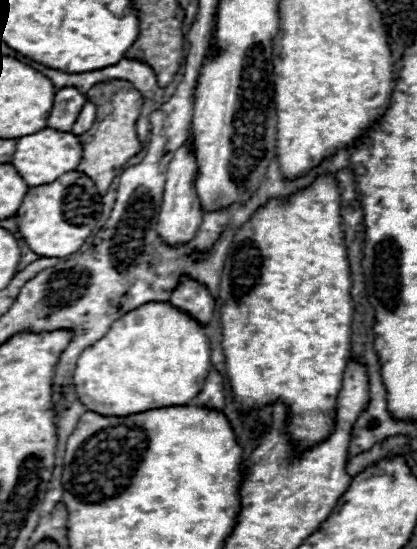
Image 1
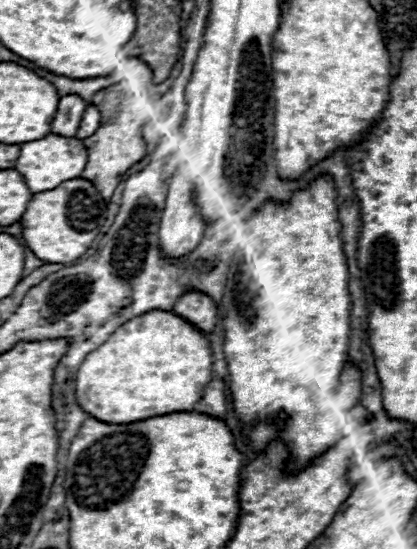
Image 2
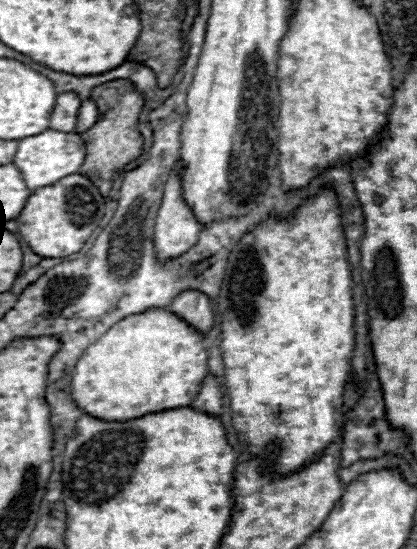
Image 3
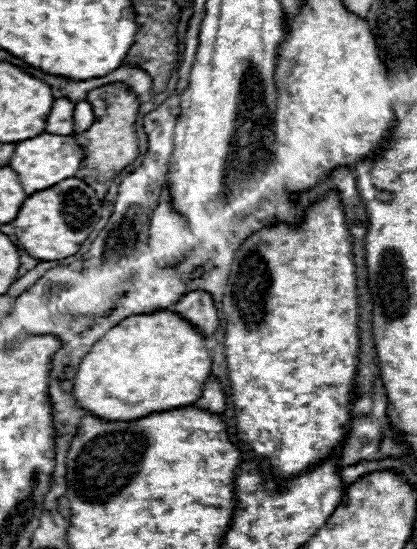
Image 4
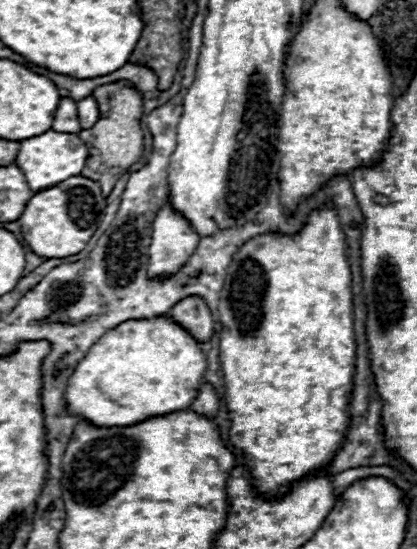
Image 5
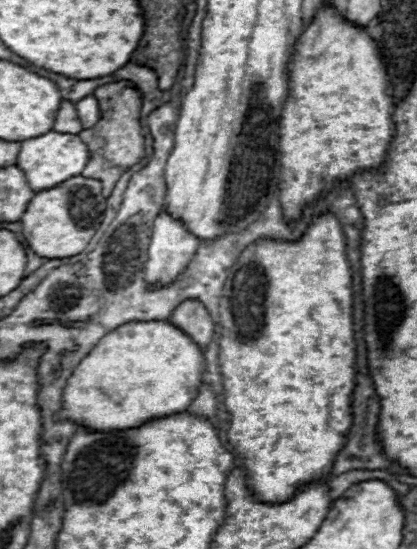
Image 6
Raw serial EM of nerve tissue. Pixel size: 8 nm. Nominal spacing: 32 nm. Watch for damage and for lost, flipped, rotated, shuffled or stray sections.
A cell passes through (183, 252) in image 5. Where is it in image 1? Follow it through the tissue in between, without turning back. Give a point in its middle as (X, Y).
(180, 218)

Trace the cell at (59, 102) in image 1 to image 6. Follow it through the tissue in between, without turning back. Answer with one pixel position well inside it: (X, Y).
(68, 122)

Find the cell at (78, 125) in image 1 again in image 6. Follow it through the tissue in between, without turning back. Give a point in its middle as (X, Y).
(88, 109)

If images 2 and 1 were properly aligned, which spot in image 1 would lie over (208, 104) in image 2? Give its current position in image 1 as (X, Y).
(211, 109)

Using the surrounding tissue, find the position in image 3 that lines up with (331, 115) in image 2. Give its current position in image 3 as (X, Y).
(334, 120)

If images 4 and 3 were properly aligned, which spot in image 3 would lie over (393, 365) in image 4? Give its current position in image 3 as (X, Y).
(388, 368)

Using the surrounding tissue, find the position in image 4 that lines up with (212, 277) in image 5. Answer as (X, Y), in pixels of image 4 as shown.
(217, 274)

